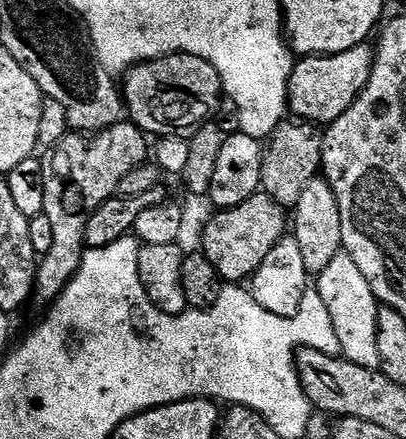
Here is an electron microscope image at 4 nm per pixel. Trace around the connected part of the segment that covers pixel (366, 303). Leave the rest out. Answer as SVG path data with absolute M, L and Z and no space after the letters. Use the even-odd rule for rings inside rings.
M342 251L316 278L315 288L323 295L327 311L331 311L331 323L335 323L335 335L339 335L341 353L359 367L380 370L379 343L377 342L377 310L379 302L371 291L363 271L355 267L348 253Z

